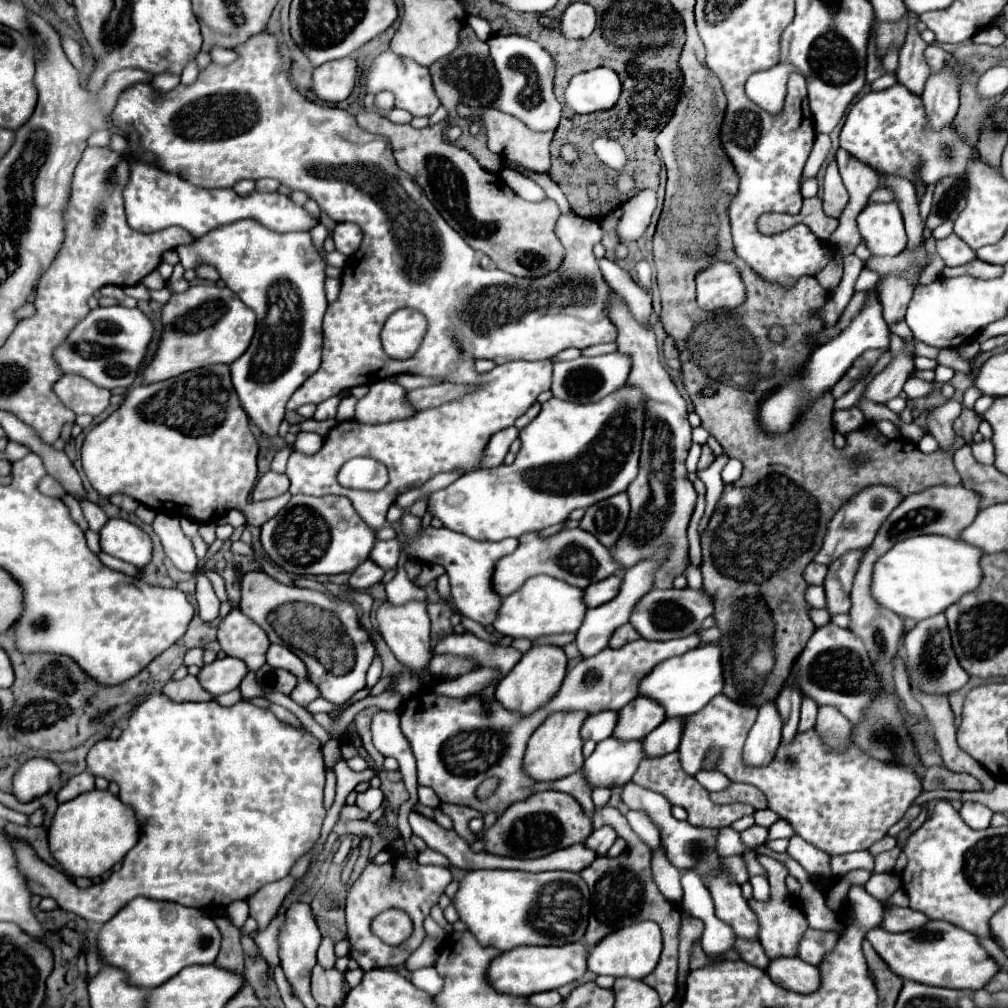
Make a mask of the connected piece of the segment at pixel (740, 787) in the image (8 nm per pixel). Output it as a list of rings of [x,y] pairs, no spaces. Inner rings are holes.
[[[732,783],[727,790],[711,792],[711,800],[719,804],[727,802],[747,802],[755,810],[767,808],[767,798],[757,787],[745,783]]]

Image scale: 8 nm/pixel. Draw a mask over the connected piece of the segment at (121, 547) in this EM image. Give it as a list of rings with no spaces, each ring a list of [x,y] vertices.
[[[111,518],[101,530],[101,550],[117,556],[137,568],[143,568],[151,560],[151,538],[137,528],[135,524],[121,520],[121,518]]]

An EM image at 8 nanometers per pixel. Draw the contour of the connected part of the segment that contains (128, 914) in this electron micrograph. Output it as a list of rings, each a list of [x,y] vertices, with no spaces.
[[[135,898],[113,920],[105,922],[97,932],[97,948],[107,964],[123,968],[131,976],[131,984],[157,988],[181,968],[191,964],[211,964],[221,946],[221,932],[217,924],[199,908],[179,906],[171,902],[157,902],[151,898]]]

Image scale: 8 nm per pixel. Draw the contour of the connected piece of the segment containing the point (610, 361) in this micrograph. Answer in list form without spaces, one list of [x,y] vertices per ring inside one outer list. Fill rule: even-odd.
[[[619,352],[595,356],[595,358],[579,356],[569,362],[555,362],[551,392],[559,400],[567,400],[567,402],[575,402],[575,404],[599,402],[601,398],[609,396],[611,392],[615,392],[623,386],[623,380],[627,380],[627,372],[631,372],[631,362],[627,360],[627,356],[623,356]]]

